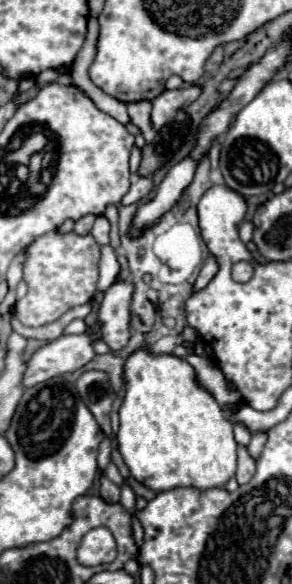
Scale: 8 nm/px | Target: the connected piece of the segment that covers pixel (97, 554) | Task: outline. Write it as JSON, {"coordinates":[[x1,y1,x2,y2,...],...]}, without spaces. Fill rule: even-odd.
{"coordinates":[[106,527,88,531,78,547,78,561,82,565,104,565,114,561,115,541]]}

